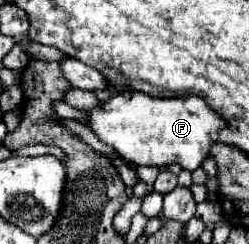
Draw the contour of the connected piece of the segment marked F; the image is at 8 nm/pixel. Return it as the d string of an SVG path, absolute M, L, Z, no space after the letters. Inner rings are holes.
M128 92L114 94L110 100L100 102L98 108L86 112L84 124L128 164L166 168L176 162L184 170L196 170L212 146L210 134L224 128L224 120L214 114L198 96L176 100Z

